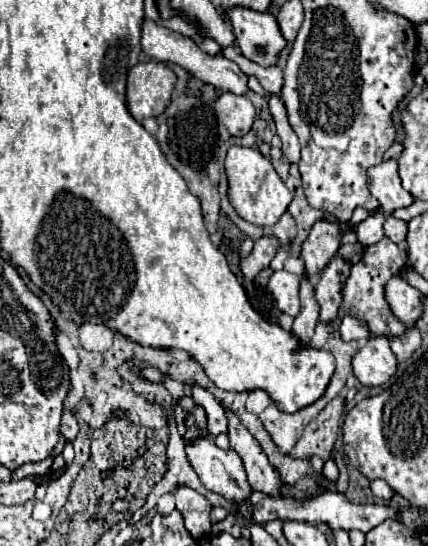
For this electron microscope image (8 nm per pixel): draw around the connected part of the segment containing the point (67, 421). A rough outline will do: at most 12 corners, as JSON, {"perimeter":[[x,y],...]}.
{"perimeter":[[68,408],[62,414],[62,434],[74,440],[78,422]]}

